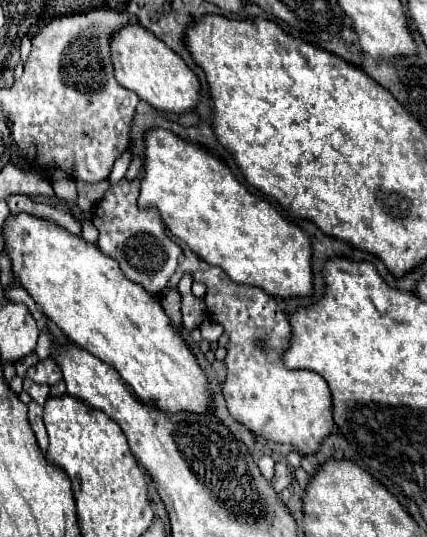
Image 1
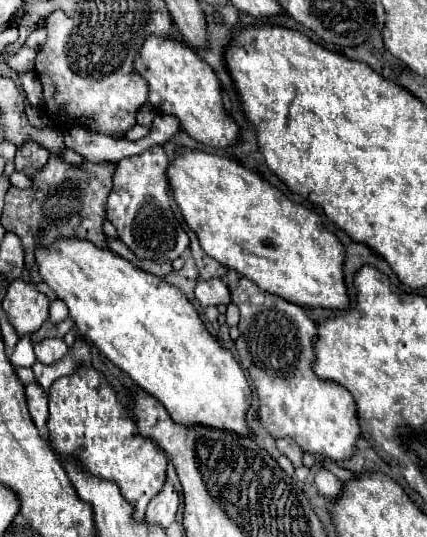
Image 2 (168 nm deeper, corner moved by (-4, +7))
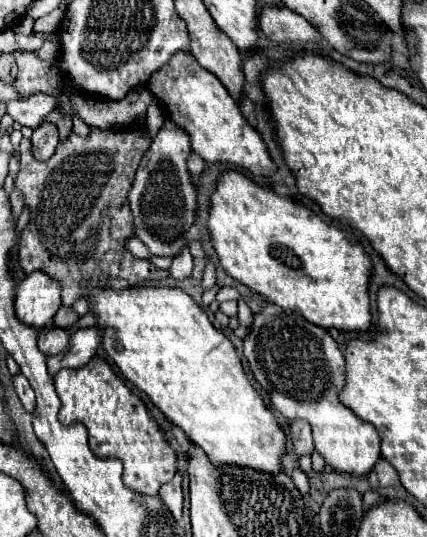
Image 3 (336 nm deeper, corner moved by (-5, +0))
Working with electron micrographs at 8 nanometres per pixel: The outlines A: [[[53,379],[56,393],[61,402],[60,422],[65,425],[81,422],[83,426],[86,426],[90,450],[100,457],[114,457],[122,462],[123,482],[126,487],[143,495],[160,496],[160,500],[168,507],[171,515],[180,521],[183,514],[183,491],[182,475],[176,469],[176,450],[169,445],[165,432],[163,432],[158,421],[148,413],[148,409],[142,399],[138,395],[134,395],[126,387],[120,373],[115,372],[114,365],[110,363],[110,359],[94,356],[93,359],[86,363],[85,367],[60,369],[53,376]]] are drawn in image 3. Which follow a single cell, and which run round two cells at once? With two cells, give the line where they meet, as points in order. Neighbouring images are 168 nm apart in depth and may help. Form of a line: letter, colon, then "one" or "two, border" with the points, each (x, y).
A: two, border (177, 472), (158, 489), (157, 494)

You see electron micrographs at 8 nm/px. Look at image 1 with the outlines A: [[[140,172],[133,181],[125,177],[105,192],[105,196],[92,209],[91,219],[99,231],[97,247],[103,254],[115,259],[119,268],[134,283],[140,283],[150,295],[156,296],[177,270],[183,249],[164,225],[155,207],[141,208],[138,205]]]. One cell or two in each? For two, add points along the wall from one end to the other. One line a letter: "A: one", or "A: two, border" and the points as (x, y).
A: one

